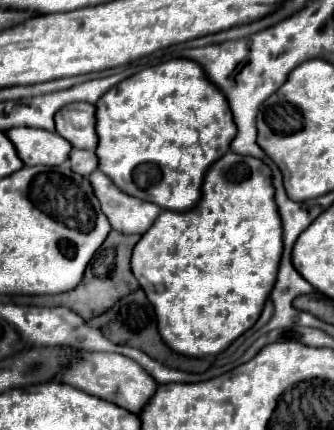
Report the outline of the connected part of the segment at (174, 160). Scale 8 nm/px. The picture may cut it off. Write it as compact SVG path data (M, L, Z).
M168 60L146 68L136 76L110 88L96 102L96 132L100 170L126 194L158 204L162 210L188 210L202 196L202 180L206 170L230 150L236 138L236 124L226 96L208 80L204 68L194 60Z

